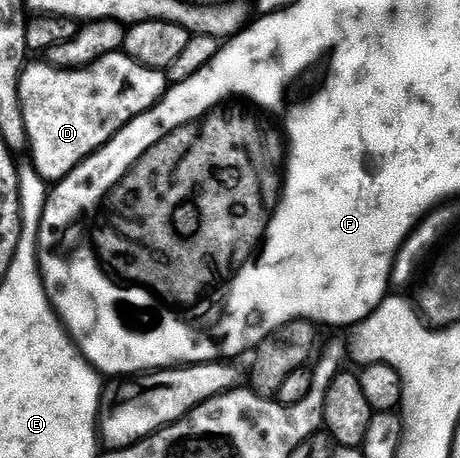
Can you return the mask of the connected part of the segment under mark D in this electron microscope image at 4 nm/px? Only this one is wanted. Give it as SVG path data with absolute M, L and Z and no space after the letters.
M120 51L110 53L78 71L60 71L46 61L29 62L20 75L20 108L28 134L27 150L32 151L30 161L37 173L46 181L65 179L79 163L105 147L131 119L151 111L169 86L165 72L151 71L148 67L138 65L129 55Z

